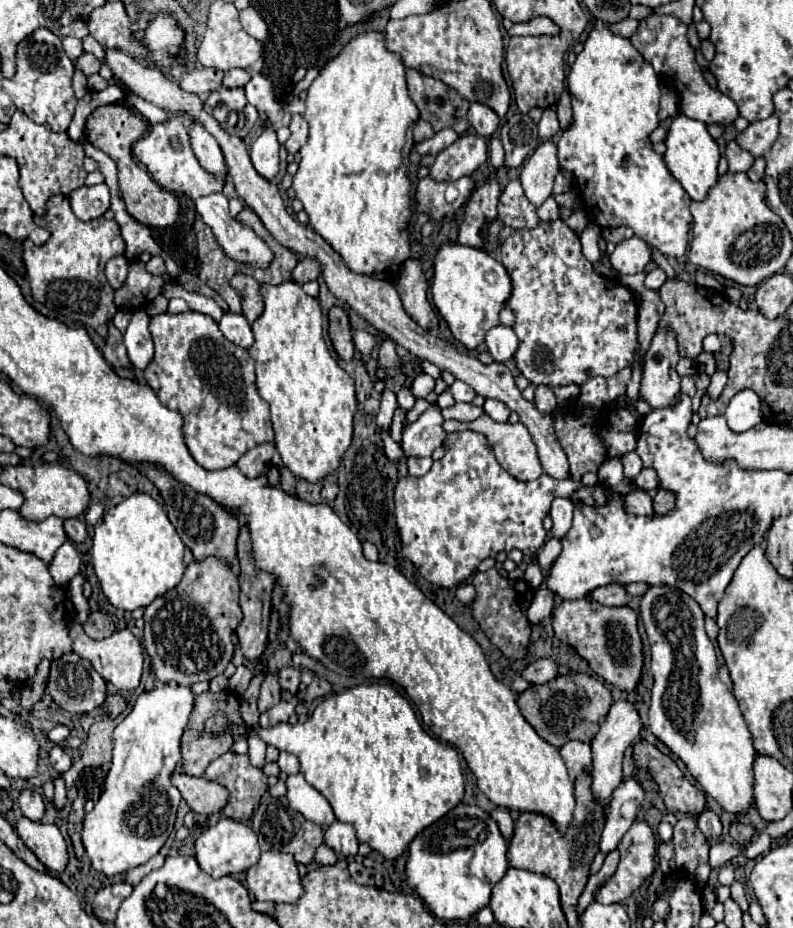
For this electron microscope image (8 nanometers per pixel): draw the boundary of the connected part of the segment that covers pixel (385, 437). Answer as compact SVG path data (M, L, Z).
M384 428L384 430L380 430L380 434L382 434L382 446L384 446L384 454L390 458L390 460L400 460L402 458L402 448L392 440L392 436L388 434L388 428Z

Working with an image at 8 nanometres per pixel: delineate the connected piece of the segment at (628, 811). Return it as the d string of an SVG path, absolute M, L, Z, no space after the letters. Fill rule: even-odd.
M638 776L624 778L622 786L614 790L610 810L606 810L606 826L600 838L600 850L612 852L620 838L628 832L628 828L634 824L636 814L646 798L646 790L642 788Z

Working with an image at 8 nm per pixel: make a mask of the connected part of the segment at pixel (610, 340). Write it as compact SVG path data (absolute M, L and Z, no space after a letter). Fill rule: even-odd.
M562 220L540 222L534 230L516 230L502 242L500 260L512 278L512 296L506 306L516 316L514 332L520 340L514 362L534 386L582 386L594 376L610 378L622 368L632 366L638 314L634 294L618 280L594 274L592 264L582 256L578 236Z

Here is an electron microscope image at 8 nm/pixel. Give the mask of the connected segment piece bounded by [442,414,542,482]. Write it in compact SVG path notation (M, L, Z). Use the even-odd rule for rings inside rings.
M488 414L480 416L478 420L474 422L456 422L456 420L444 420L442 428L446 432L458 432L458 430L476 430L480 434L484 434L496 454L496 460L498 464L508 472L512 474L514 478L526 482L526 480L536 480L540 474L542 474L542 466L540 466L540 460L538 460L538 452L536 452L536 444L532 442L532 436L530 432L526 430L526 426L522 422L516 422L516 424L498 424L498 422L492 422L492 418Z

